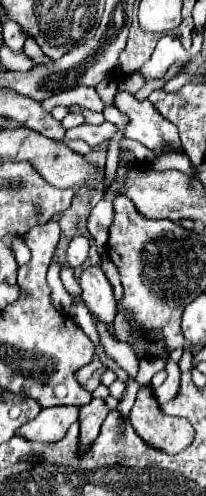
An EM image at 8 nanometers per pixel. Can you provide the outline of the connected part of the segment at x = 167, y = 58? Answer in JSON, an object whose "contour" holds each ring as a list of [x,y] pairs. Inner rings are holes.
{"contour":[[[168,33],[168,35],[160,37],[158,47],[154,49],[148,65],[144,65],[140,69],[140,73],[146,79],[160,79],[166,75],[166,71],[172,63],[188,61],[188,59],[190,59],[190,53],[180,45],[180,41],[172,33]]]}

